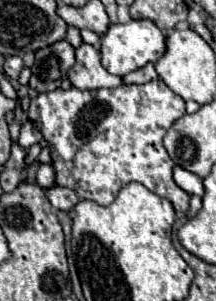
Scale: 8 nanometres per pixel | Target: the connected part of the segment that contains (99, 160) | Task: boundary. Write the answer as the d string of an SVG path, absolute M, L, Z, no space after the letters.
M160 78L146 82L146 84L122 84L118 88L98 88L98 90L54 90L44 92L32 98L28 108L28 120L42 132L44 140L50 146L52 166L56 184L70 188L78 194L80 200L94 200L96 204L112 204L118 196L120 188L130 182L144 184L150 192L166 198L172 202L178 214L186 214L190 206L190 194L186 194L172 178L174 162L170 160L168 152L162 146L162 138L166 130L186 114L184 100L176 96Z

